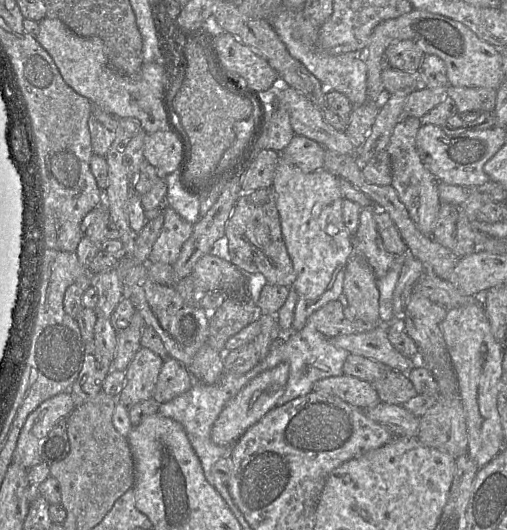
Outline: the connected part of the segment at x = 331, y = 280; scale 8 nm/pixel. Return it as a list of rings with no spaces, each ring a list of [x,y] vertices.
[[[280,158],[271,187],[276,196],[281,230],[288,254],[293,262],[296,280],[291,287],[298,295],[291,331],[300,331],[310,315],[343,295],[345,268],[355,253],[354,237],[348,232],[342,214],[343,196],[339,188],[339,177],[325,168],[314,172],[304,172],[297,166]]]

